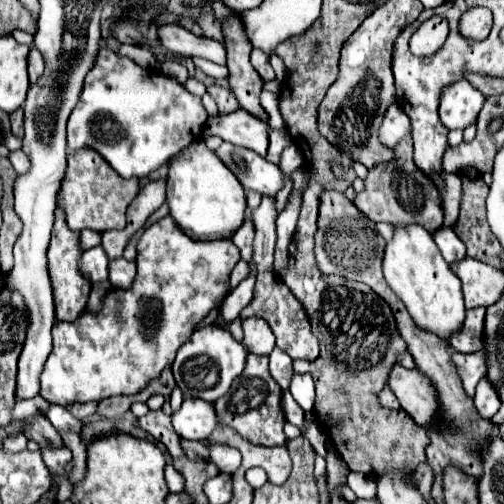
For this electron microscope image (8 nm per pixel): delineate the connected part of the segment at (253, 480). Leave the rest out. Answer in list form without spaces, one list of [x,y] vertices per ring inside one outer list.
[[[251,467],[247,471],[247,483],[253,487],[253,489],[261,489],[265,483],[267,483],[267,473],[265,469],[261,467]]]

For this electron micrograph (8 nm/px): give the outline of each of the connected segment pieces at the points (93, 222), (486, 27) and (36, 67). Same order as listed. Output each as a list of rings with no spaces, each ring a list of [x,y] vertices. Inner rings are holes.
[[[81,149],[67,157],[67,171],[61,181],[57,205],[63,209],[69,229],[91,229],[97,233],[127,227],[127,207],[139,193],[139,179],[119,177],[101,155],[91,149]]]
[[[471,7],[461,15],[459,33],[467,41],[483,41],[491,31],[491,13],[485,7]]]
[[[31,45],[31,49],[29,49],[27,63],[29,63],[29,79],[31,79],[31,83],[33,83],[33,81],[37,81],[37,77],[41,77],[41,73],[43,73],[43,57],[41,57],[41,53],[35,49],[35,45]]]

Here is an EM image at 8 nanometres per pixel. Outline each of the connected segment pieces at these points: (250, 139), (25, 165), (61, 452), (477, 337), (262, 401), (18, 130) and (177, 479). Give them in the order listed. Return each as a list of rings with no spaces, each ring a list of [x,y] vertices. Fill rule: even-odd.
[[[237,109],[229,115],[213,117],[203,127],[203,137],[211,135],[217,135],[233,145],[251,149],[261,157],[265,157],[269,145],[269,127],[251,113],[245,113],[243,109]]]
[[[13,151],[13,153],[11,153],[11,165],[13,165],[13,169],[15,169],[17,173],[25,173],[25,171],[29,169],[29,161],[27,161],[27,157],[23,155],[23,151]]]
[[[47,445],[45,449],[41,447],[41,455],[43,455],[45,465],[47,465],[53,473],[65,475],[65,473],[63,473],[63,465],[65,465],[67,461],[71,461],[71,449],[67,449],[67,447],[51,447],[51,445]]]
[[[485,307],[467,309],[467,317],[457,333],[449,337],[449,343],[459,353],[475,353],[481,349],[481,329],[485,321]]]
[[[251,353],[247,355],[245,371],[241,373],[241,377],[237,377],[237,381],[233,381],[231,389],[217,399],[215,409],[221,425],[229,425],[237,429],[237,433],[241,433],[241,437],[245,437],[253,445],[275,447],[287,441],[283,433],[285,415],[281,409],[281,387],[271,377],[269,357],[265,355],[251,355]]]
[[[19,109],[17,113],[9,115],[11,117],[11,129],[13,129],[13,135],[17,139],[23,139],[23,109]]]
[[[167,463],[167,467],[165,467],[165,481],[167,481],[167,487],[169,487],[171,493],[179,493],[179,491],[183,491],[183,483],[185,483],[185,479],[175,471],[175,467],[173,467],[171,463]]]

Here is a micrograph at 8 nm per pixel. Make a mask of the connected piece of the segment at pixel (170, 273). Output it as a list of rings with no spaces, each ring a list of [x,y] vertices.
[[[163,217],[161,221],[153,223],[151,227],[145,229],[145,233],[141,235],[139,243],[137,243],[137,277],[133,281],[133,285],[129,289],[111,289],[105,299],[103,299],[103,305],[97,313],[85,309],[81,313],[81,317],[77,321],[71,321],[71,323],[55,323],[53,325],[53,351],[43,367],[43,373],[41,373],[41,391],[39,395],[43,399],[47,399],[49,403],[57,403],[57,405],[73,405],[73,403],[89,403],[89,401],[103,401],[107,397],[113,397],[113,395],[133,395],[133,393],[139,393],[141,389],[145,389],[151,381],[159,379],[161,371],[173,363],[175,359],[175,353],[177,349],[191,337],[191,333],[195,331],[195,327],[213,311],[217,309],[227,291],[229,291],[229,273],[231,269],[235,267],[235,263],[239,261],[239,253],[237,253],[237,247],[233,245],[231,239],[219,239],[219,241],[193,241],[191,237],[187,237],[185,233],[181,233],[181,229],[177,229],[177,225],[173,225],[173,219],[171,217]]]

